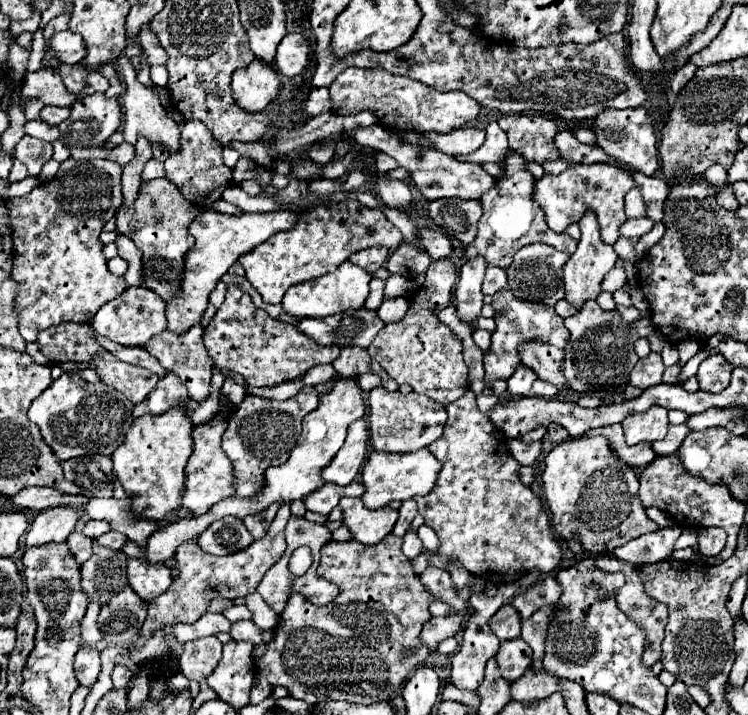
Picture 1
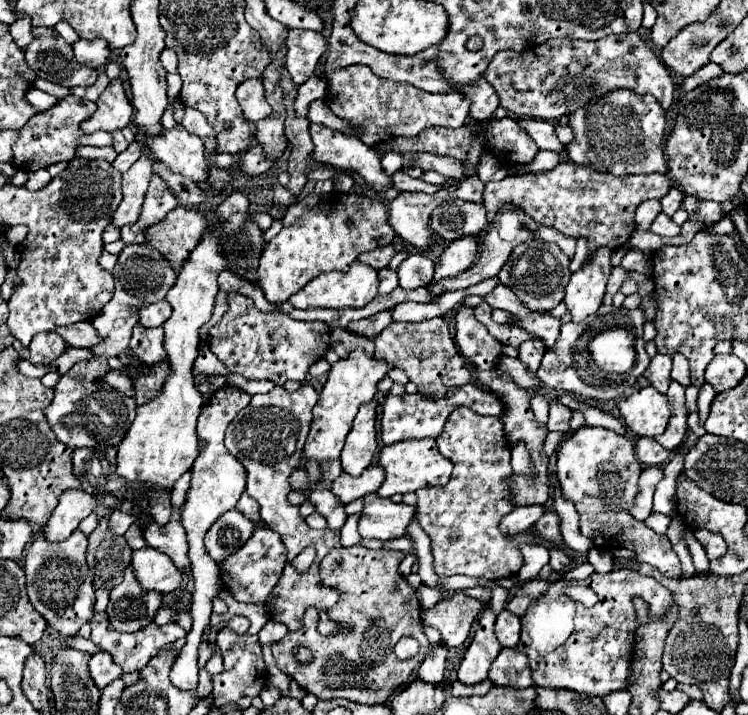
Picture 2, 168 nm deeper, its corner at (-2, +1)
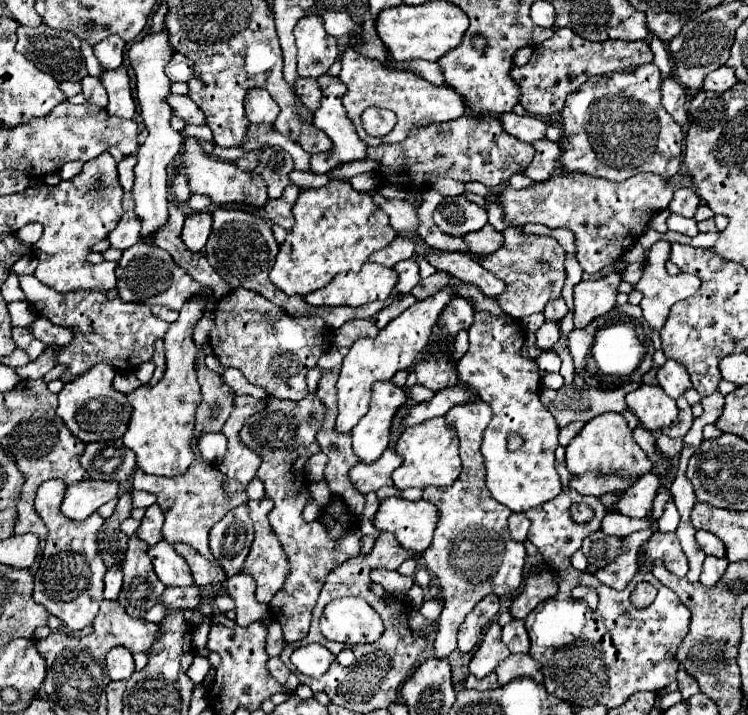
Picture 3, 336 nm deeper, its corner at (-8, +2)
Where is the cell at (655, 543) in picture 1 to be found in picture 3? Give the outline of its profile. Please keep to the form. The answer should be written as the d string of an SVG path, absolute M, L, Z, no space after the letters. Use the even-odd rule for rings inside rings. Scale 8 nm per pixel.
M708 556L704 560L700 582L702 584L708 584L708 586L716 586L720 582L726 566L728 566L728 560L726 558L712 558L712 556Z

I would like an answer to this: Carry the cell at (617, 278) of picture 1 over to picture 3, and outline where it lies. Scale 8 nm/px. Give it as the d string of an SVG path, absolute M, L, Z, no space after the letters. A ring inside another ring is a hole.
M656 242L650 252L648 252L648 258L644 262L644 274L640 278L640 282L636 284L636 288L644 294L642 302L640 302L640 308L644 312L644 318L646 322L650 324L650 328L654 330L662 330L666 318L668 318L668 310L672 308L672 304L676 304L678 300L684 300L684 298L690 298L698 288L700 288L700 280L692 274L680 274L680 276L670 276L664 268L666 260L670 258L670 242Z

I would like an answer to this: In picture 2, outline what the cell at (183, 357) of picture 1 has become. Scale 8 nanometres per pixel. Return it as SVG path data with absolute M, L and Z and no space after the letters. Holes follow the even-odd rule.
M136 325L134 335L130 339L130 349L136 353L136 357L142 359L142 363L148 363L148 365L168 359L166 349L164 349L162 327L140 329L140 325Z

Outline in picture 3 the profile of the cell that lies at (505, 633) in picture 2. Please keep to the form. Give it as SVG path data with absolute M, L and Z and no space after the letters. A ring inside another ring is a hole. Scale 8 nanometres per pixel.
M512 620L502 628L502 640L512 654L528 654L530 638L524 628L524 620Z

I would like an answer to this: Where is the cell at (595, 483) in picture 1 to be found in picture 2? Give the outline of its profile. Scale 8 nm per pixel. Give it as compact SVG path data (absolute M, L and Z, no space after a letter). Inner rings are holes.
M584 425L558 449L556 477L562 487L562 497L572 501L580 513L580 533L602 551L626 547L636 553L636 561L658 567L664 577L680 577L680 559L668 537L660 537L644 521L636 521L628 511L638 495L640 473L642 465L636 461L632 441L604 427Z

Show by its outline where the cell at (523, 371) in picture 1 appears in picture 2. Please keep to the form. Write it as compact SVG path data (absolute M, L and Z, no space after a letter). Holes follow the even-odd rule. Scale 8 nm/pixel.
M536 339L536 341L526 341L524 345L520 345L518 351L520 351L520 353L518 353L518 359L528 367L528 373L536 375L536 371L538 371L538 367L540 367L540 361L542 361L542 355L544 355L544 351L546 351L544 343L542 343L540 339Z

